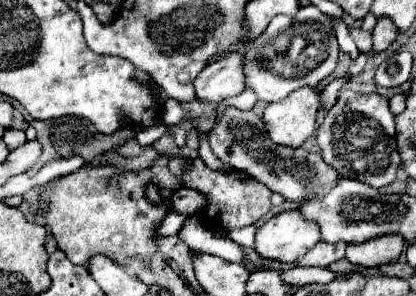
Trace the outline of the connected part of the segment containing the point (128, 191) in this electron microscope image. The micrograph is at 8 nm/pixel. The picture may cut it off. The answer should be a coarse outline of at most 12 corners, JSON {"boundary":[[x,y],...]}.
{"boundary":[[165,156],[143,172],[61,176],[41,202],[73,264],[155,252],[181,182]]}

